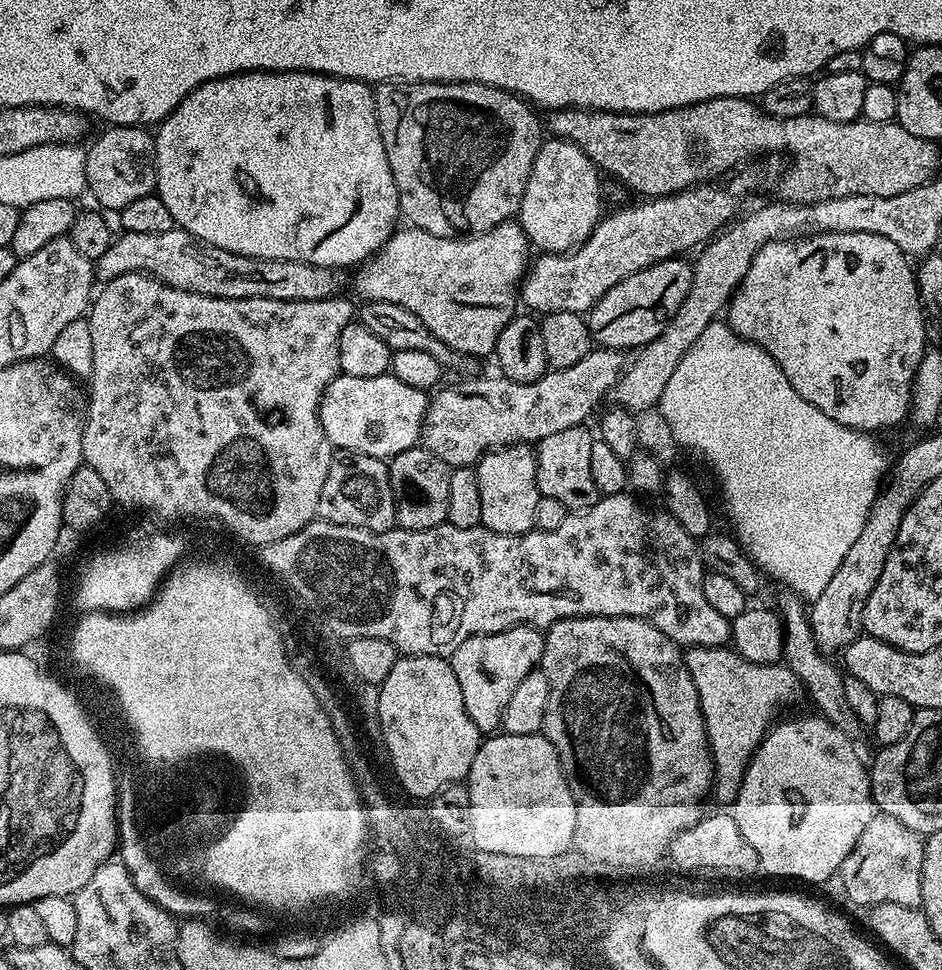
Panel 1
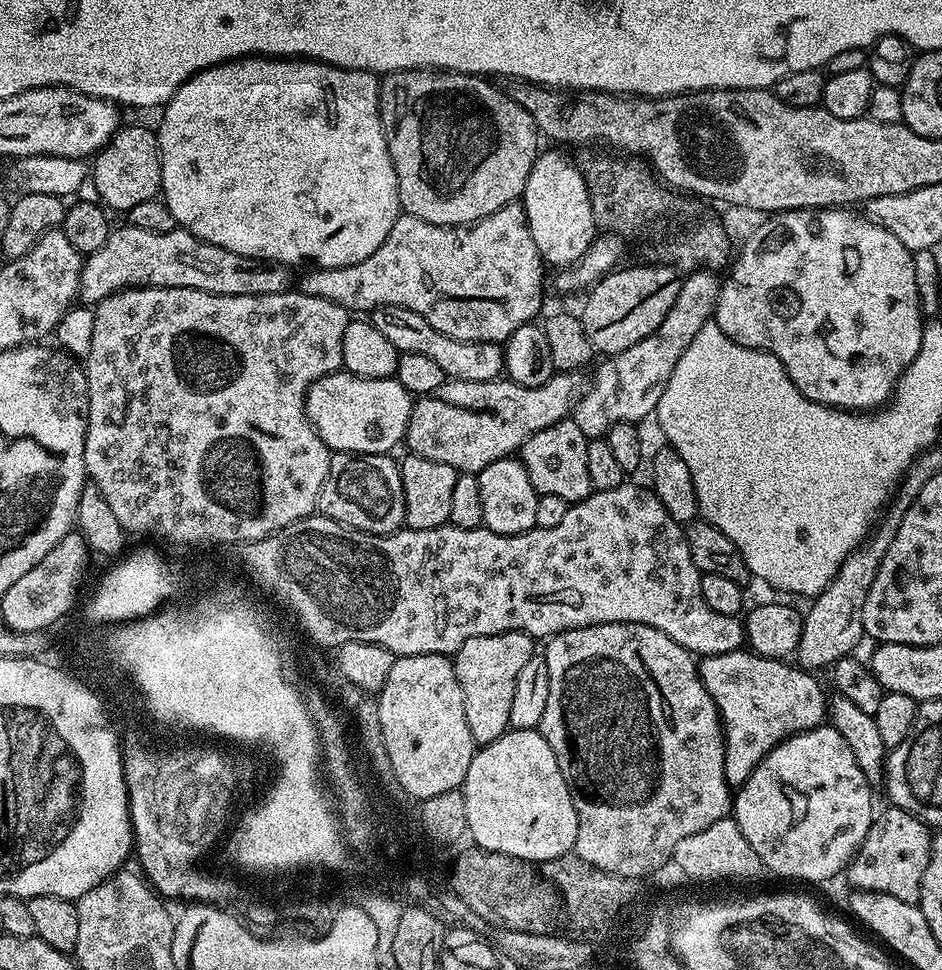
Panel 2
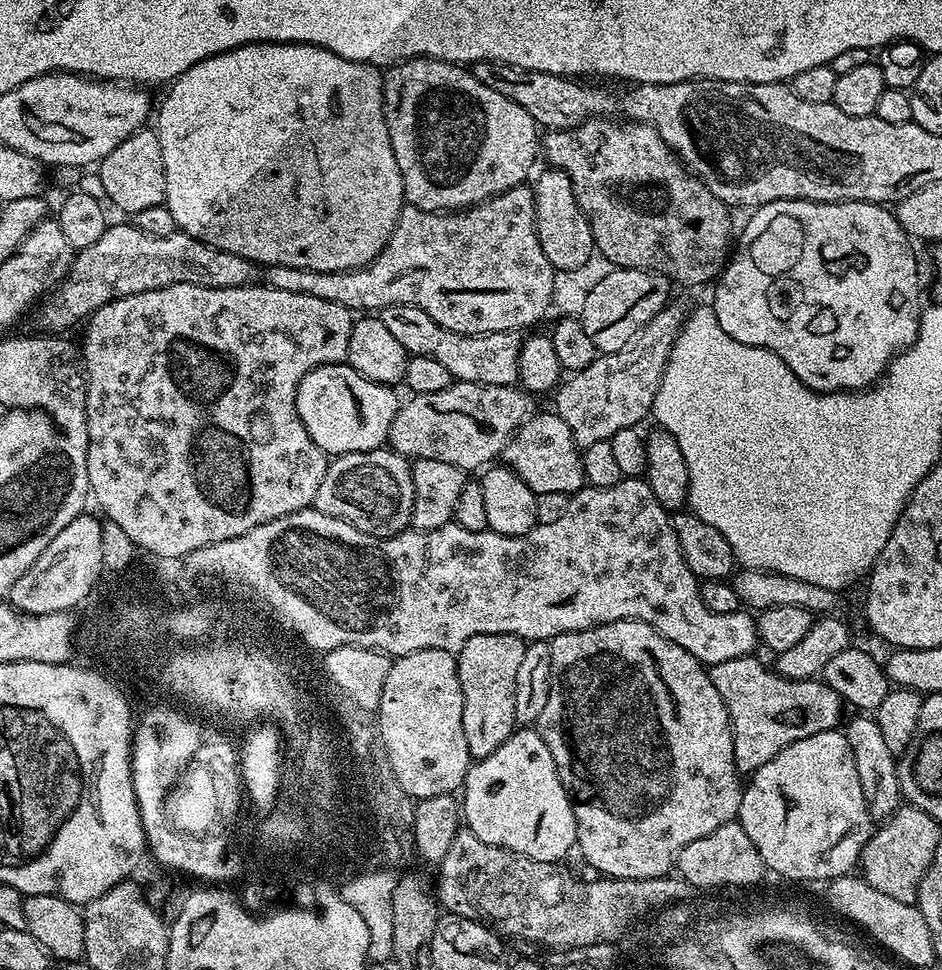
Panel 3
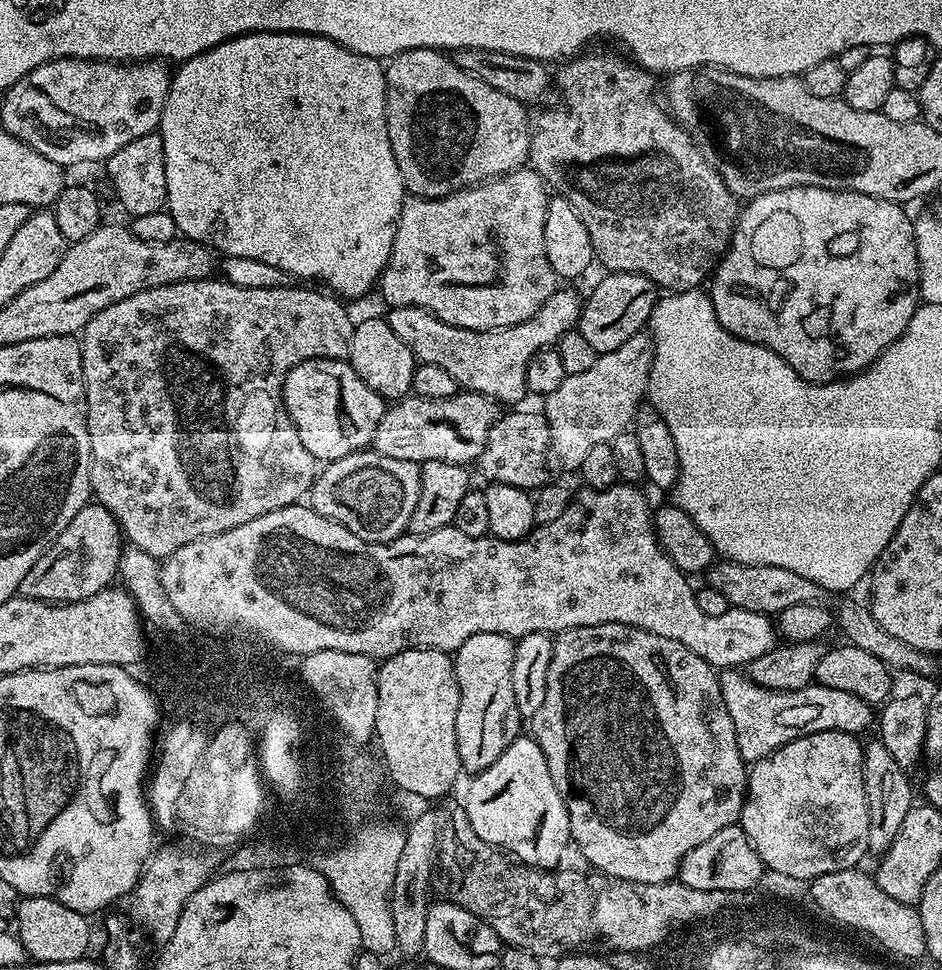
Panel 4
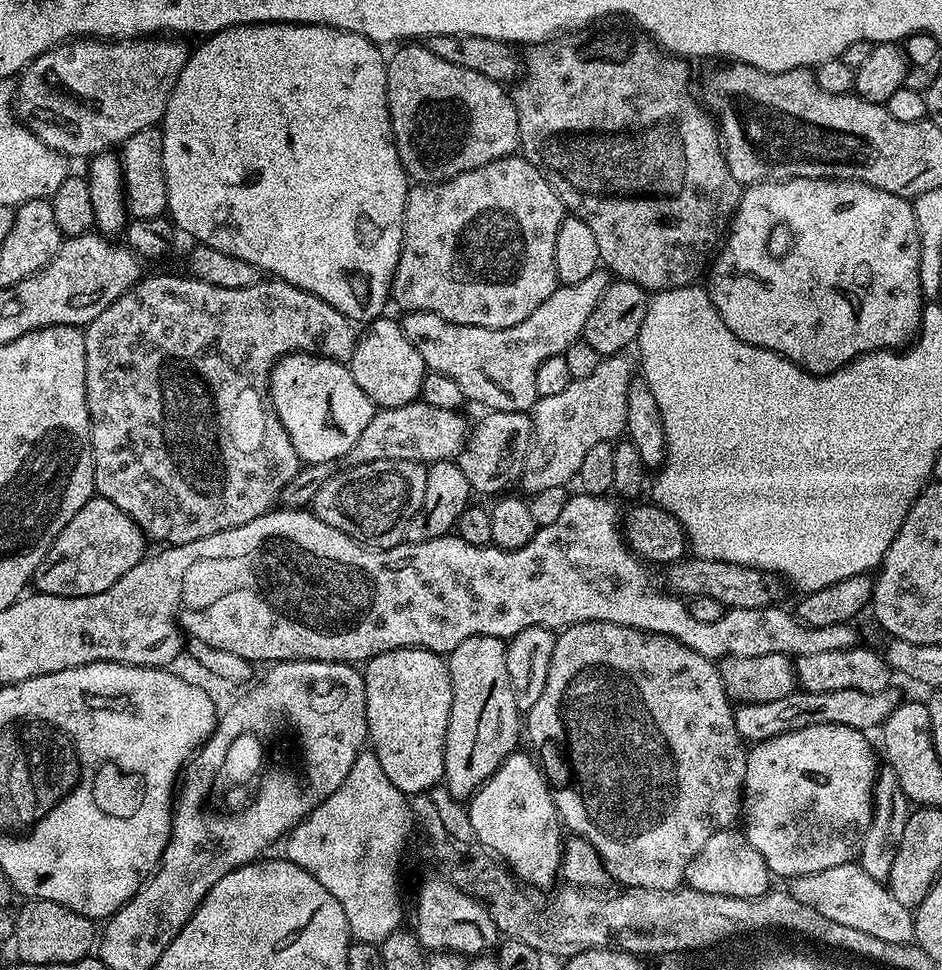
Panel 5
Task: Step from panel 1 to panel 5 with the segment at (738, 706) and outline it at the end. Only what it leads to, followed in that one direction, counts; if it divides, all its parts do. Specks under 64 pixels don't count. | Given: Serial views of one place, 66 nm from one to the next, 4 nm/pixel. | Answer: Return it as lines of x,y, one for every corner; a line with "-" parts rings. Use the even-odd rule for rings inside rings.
797,690
786,698
778,698
774,702
758,702
757,704
740,704
735,709
738,734
746,742
761,742
781,736
794,730
802,730
806,726
819,724
837,724
850,726
859,732
867,733
868,728
879,729
890,718
896,705
901,703
902,696
895,690
866,694
862,690
830,690
829,692
806,692

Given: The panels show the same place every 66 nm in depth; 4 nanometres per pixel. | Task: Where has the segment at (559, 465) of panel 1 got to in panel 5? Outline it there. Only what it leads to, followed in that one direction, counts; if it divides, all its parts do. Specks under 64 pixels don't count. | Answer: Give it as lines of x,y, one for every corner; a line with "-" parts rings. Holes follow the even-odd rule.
494,412
481,418
468,433
468,440
458,457
462,474
470,482
473,493
495,497
509,491
512,483
524,475
528,451
534,439
534,420
528,412

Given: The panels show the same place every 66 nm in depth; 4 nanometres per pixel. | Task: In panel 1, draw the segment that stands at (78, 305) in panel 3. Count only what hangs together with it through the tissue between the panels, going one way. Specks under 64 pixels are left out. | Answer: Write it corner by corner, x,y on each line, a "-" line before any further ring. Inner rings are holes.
174,227
166,233
132,233
121,231
113,239
110,250
102,254
102,258
94,261
94,276
97,281
107,282
127,272
142,272
153,276
163,284
172,288
186,290
203,296
214,298
274,298
282,302
314,302
337,295
340,289
339,271
314,266
297,260
267,260
266,258
250,258
242,254
234,254
230,250
222,250
222,246
210,246
210,242
202,242
194,234
185,232
183,228

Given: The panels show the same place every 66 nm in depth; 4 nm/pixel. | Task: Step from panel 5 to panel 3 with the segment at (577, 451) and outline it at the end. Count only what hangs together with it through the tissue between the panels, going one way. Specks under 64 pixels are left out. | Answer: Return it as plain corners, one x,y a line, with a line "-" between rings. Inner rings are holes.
665,304
664,309
622,350
597,355
586,370
569,375
557,387
554,411
564,419
566,426
570,426
570,434
574,434
577,444
583,446
611,440
618,430
637,427
641,423
639,420
651,413
670,350
689,311
689,305

